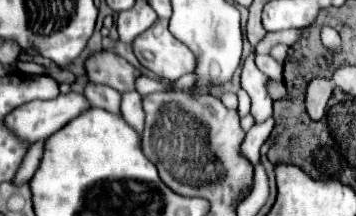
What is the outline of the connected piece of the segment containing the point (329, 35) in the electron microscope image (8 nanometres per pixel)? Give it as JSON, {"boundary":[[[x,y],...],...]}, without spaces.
{"boundary":[[[325,25],[323,29],[321,29],[321,41],[323,41],[323,45],[325,47],[329,47],[329,49],[337,49],[339,47],[339,33],[333,29],[333,27],[329,27],[329,25]]]}

